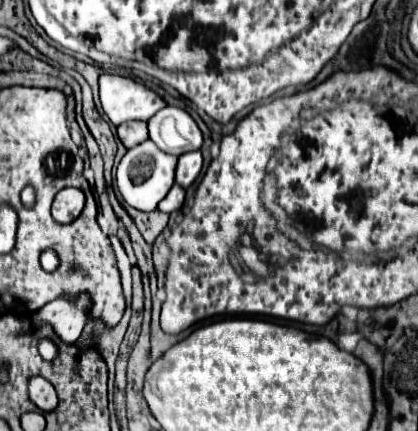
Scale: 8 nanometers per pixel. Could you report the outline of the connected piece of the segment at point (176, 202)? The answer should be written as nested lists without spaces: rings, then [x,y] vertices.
[[[174,185],[170,189],[170,193],[158,203],[158,211],[162,211],[162,213],[174,213],[174,211],[178,211],[182,207],[182,203],[184,203],[184,189],[178,187],[178,185]]]

